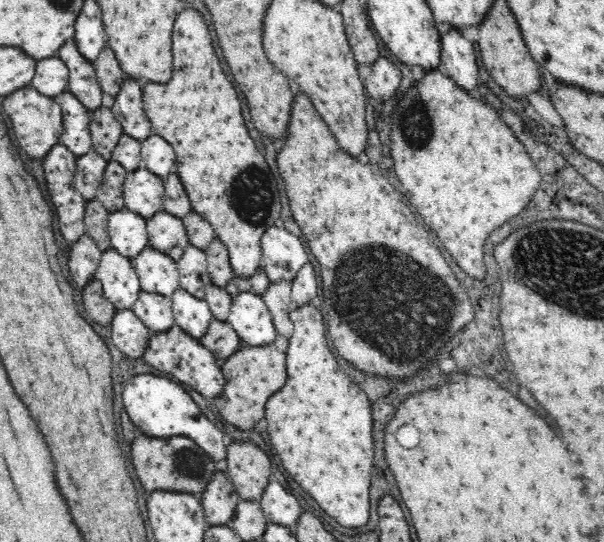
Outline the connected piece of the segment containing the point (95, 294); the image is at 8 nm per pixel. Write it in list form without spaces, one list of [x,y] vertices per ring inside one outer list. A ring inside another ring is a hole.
[[[97,278],[81,290],[82,304],[88,318],[96,324],[109,325],[116,312],[115,306],[104,296],[102,283]]]

